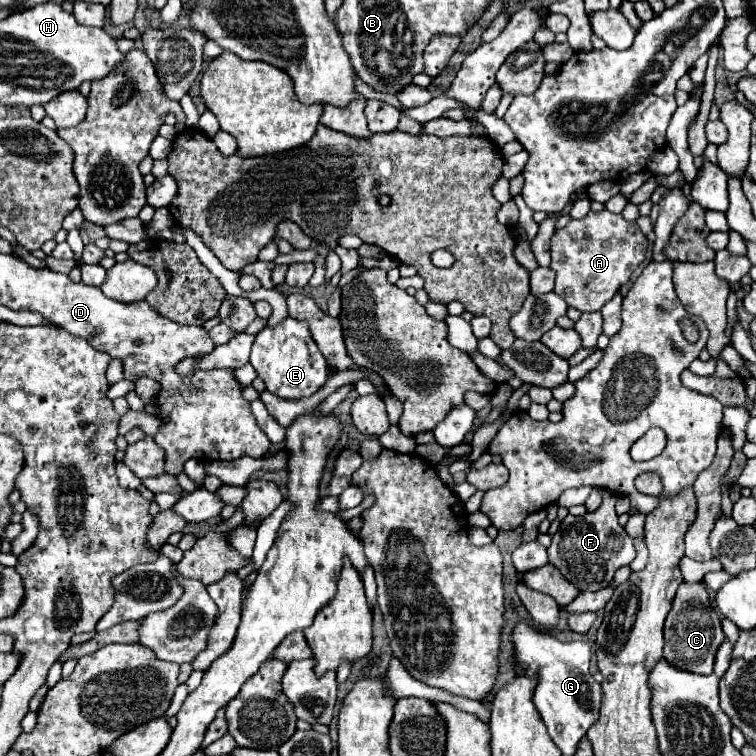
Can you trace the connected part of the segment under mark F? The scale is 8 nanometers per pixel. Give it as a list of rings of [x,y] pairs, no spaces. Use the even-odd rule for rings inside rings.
[[[603,491],[603,503],[597,511],[585,513],[583,517],[567,515],[561,521],[559,531],[553,535],[551,547],[547,549],[549,563],[561,571],[561,575],[575,585],[579,591],[601,591],[611,585],[615,571],[629,565],[635,559],[633,539],[627,535],[625,527],[619,525],[615,513],[617,495]]]

